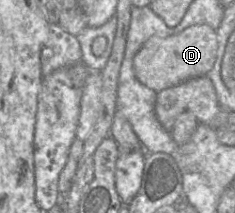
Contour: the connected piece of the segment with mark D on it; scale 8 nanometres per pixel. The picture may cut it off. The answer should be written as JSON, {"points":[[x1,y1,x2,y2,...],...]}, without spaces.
{"points":[[205,24,193,25,177,34,150,37,135,54,133,70,140,83,158,93,188,79,206,76,216,61,217,48,216,30]]}

